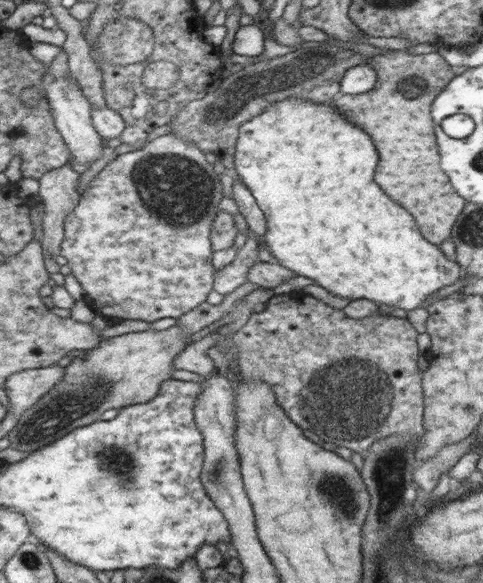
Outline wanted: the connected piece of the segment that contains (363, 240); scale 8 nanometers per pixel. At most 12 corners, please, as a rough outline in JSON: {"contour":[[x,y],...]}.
{"contour":[[330,102],[270,103],[235,174],[266,248],[410,312],[462,268]]}

